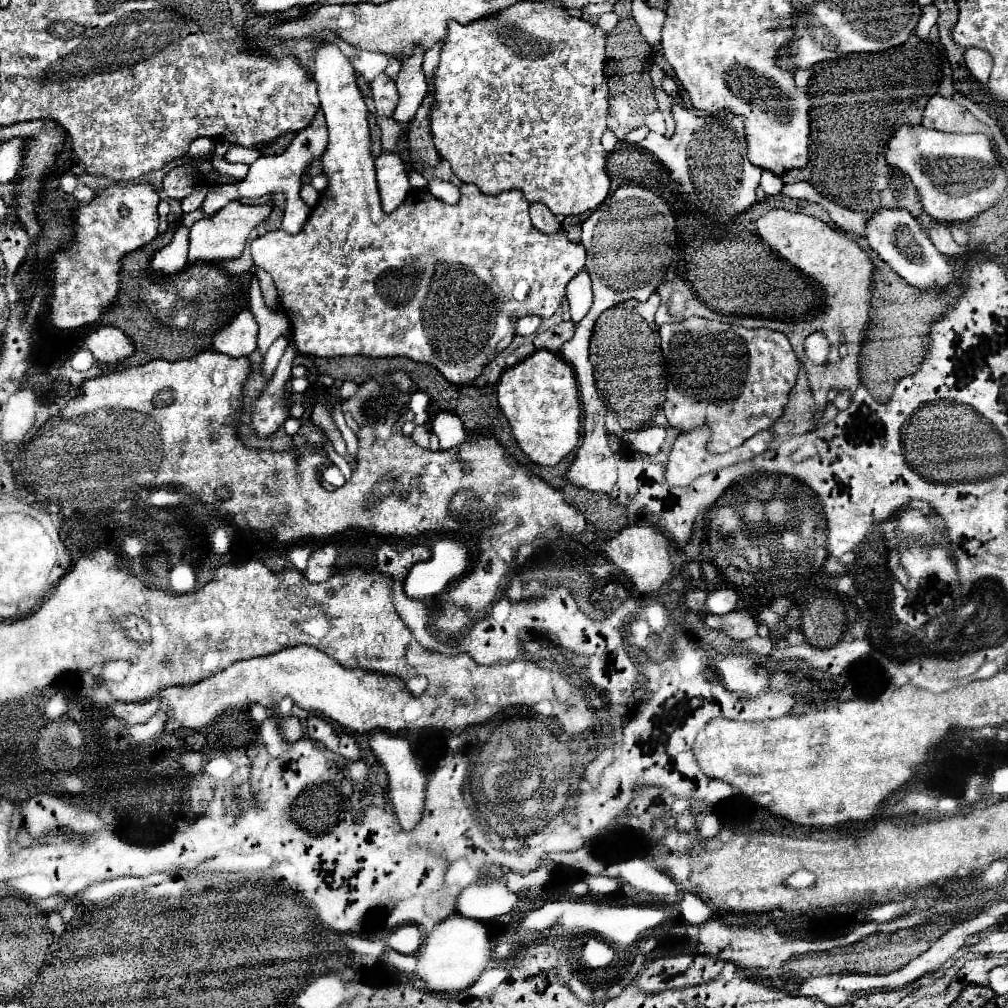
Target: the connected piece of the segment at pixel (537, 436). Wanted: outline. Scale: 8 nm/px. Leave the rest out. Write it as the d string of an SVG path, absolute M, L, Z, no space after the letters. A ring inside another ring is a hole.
M537 351L517 367L507 369L499 381L497 395L517 443L533 463L555 465L577 447L581 433L577 383L573 369L559 355Z

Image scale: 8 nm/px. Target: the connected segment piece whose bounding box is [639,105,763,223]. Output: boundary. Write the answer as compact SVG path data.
M673 105L673 119L673 137L649 133L639 147L651 151L669 169L671 179L675 181L675 191L683 195L683 201L687 201L685 209L705 211L713 215L717 223L725 223L737 213L747 211L757 199L755 189L763 169L753 165L747 157L743 117L733 115L727 109L697 117L683 105Z

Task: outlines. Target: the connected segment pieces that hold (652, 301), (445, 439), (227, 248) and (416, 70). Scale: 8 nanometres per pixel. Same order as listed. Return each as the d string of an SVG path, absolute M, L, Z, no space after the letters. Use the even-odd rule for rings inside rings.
M653 293L653 295L643 303L643 305L645 305L645 307L643 307L643 311L645 311L645 323L655 323L653 317L655 317L655 311L657 311L657 307L659 307L659 301L661 301L659 295Z
M447 409L439 411L439 415L433 417L433 433L439 437L441 449L455 447L467 439L461 419L457 419L457 415Z
M231 201L221 211L217 211L213 217L199 219L191 227L191 233L189 233L189 261L214 262L241 257L249 233L271 213L271 209L273 209L273 201L269 201L265 205L245 205L241 201Z
M417 47L409 59L403 59L401 73L395 79L399 91L399 103L393 113L393 119L399 123L409 123L413 119L415 111L419 109L427 93L427 83L421 63L423 63L423 49Z

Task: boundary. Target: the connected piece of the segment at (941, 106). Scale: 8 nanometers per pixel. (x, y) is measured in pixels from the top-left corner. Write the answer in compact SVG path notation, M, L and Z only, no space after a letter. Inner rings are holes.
M933 95L927 101L923 113L923 125L927 129L951 131L951 133L989 133L989 127L977 121L963 105L941 95Z

